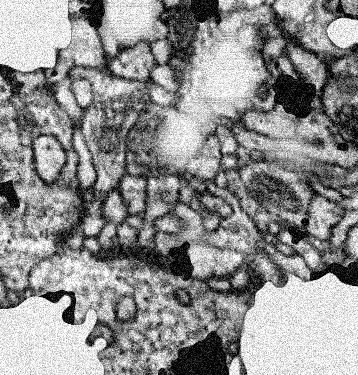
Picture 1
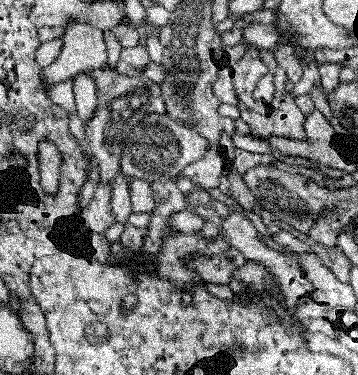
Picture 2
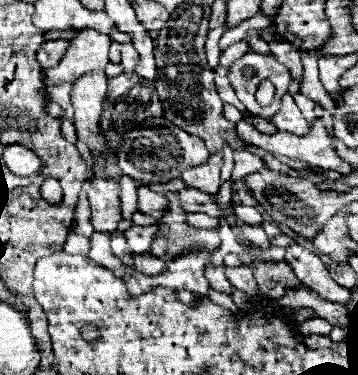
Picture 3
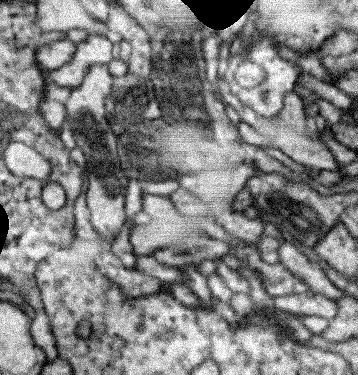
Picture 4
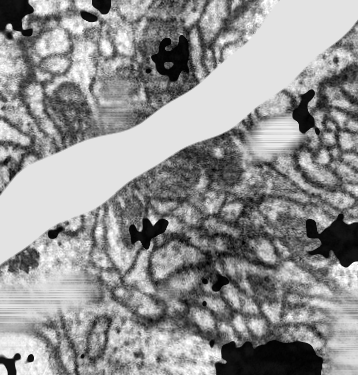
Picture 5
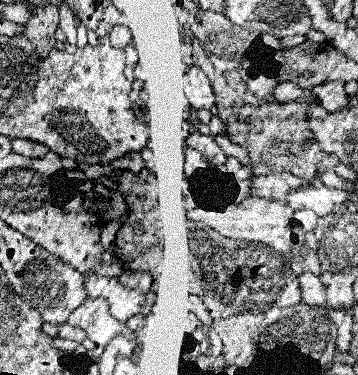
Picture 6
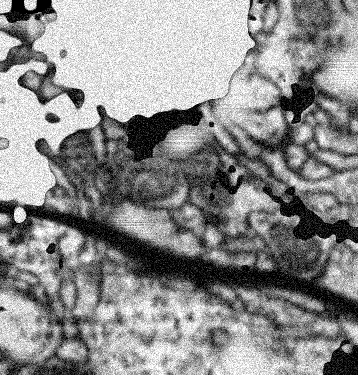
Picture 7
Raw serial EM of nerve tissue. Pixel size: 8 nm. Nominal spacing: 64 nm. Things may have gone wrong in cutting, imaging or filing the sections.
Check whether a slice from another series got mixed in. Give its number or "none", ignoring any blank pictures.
6

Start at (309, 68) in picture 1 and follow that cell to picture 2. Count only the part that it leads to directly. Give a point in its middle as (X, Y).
(318, 94)

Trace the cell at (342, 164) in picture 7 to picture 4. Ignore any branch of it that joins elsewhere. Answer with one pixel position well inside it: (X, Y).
(353, 137)

